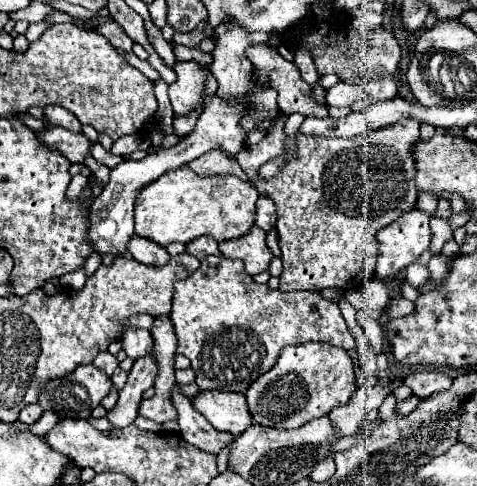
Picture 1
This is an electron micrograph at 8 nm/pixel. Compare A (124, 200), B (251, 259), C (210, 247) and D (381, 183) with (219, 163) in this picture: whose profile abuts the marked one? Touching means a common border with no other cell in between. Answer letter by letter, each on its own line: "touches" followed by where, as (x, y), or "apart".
A: touches (207, 152)
B: apart
C: apart
D: touches (241, 167)

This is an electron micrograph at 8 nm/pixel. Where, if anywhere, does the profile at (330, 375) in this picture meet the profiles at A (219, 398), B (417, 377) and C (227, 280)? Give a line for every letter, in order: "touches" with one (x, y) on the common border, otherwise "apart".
A: touches (248, 408)
B: apart
C: touches (294, 346)

